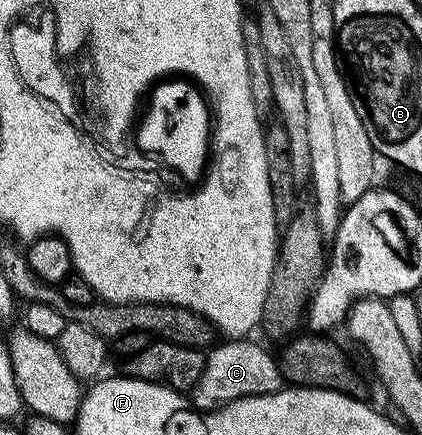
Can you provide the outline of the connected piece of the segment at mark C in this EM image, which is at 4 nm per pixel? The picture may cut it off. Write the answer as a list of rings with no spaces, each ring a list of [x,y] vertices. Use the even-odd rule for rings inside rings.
[[[224,340],[221,346],[213,345],[205,353],[202,376],[198,376],[198,384],[190,391],[190,401],[195,409],[201,412],[218,410],[234,400],[266,396],[282,389],[285,380],[273,351],[271,354],[258,343],[248,341],[252,340]]]

